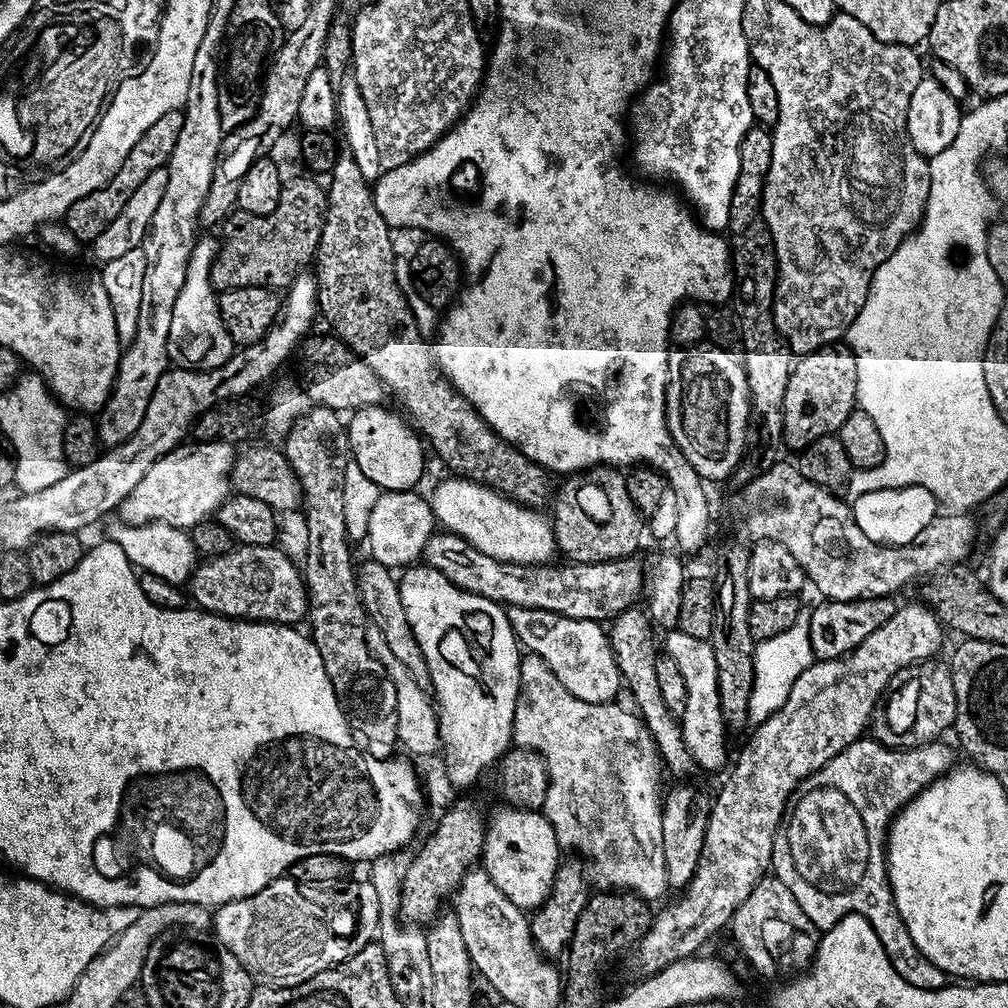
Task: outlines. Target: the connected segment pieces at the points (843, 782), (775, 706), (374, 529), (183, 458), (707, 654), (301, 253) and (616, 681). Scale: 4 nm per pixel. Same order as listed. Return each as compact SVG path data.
M861 738L854 744L847 744L833 760L826 762L826 766L822 766L800 783L780 830L774 837L774 844L784 844L790 858L790 868L800 880L794 880L792 886L786 884L786 890L794 894L806 918L810 918L810 922L818 926L823 925L824 896L836 896L841 913L859 912L867 918L878 934L894 970L898 970L898 974L906 978L910 986L922 990L947 988L950 977L947 972L934 966L934 962L930 962L930 958L926 958L922 950L918 950L918 946L914 946L914 938L910 938L910 930L906 930L898 914L898 906L892 897L892 886L885 882L888 878L886 841L888 829L896 819L897 812L905 808L923 788L944 775L953 764L952 752L944 742L924 744L920 748L887 748L875 738Z
M800 615L794 626L778 634L778 638L759 641L754 654L754 686L750 692L749 721L753 725L758 725L766 718L770 718L772 712L777 712L782 702L786 702L790 694L790 686L794 686L798 674L802 674L802 670L806 670L813 663L807 615Z
M416 490L381 491L373 510L370 511L366 546L372 551L369 552L371 559L382 562L382 566L399 570L415 565L423 557L426 542L437 531L438 525L436 515L432 513L432 505L418 493Z
M191 441L181 443L156 459L134 490L116 509L117 519L126 525L162 523L190 530L215 515L231 491L229 475L236 450L227 441Z
M672 630L662 640L662 648L667 655L674 658L678 670L682 670L682 680L686 682L686 710L682 713L684 741L697 765L705 764L708 768L720 768L728 756L724 745L726 725L720 709L718 670L714 660L711 643L702 638L690 637L679 630Z
M311 175L296 176L285 179L282 186L282 194L278 194L278 206L270 210L270 214L259 216L249 212L232 210L228 221L224 224L224 237L219 237L216 257L212 263L212 284L218 290L230 288L270 288L284 290L291 285L297 276L305 271L304 266L313 261L316 247L322 238L322 226L324 225L324 212L327 210L327 196L325 185L319 184L319 179Z
M508 608L507 613L517 641L531 655L542 658L574 698L595 704L607 704L617 699L620 688L622 692L620 668L612 653L609 633L605 629L603 632L597 621L571 620L569 616L542 608Z

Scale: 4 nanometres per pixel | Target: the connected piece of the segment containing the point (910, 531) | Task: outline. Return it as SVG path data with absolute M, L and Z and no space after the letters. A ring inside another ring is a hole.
M914 486L868 491L853 499L851 510L858 522L858 528L866 537L874 540L876 544L903 547L914 542L912 540L933 525L939 506L939 501L932 491Z

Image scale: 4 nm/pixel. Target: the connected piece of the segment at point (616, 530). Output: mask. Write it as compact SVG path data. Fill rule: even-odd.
M597 466L569 475L556 500L556 516L551 517L557 549L573 564L601 564L633 555L640 544L640 511L630 502L625 473L612 466Z

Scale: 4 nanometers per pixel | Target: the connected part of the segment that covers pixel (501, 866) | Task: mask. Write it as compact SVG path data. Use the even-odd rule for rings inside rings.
M503 807L487 821L482 867L490 882L494 882L514 906L535 910L550 894L556 870L562 863L562 849L556 841L554 826L548 824L543 811Z

